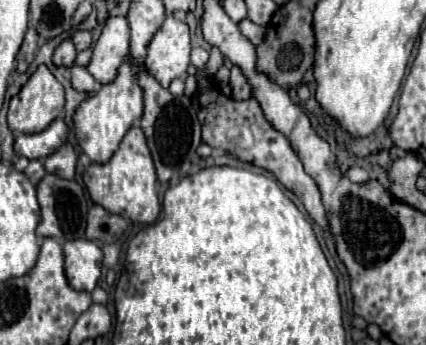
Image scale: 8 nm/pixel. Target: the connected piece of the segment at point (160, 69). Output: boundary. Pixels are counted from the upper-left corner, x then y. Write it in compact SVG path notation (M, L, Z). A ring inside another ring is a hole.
M168 16L148 46L146 68L164 88L168 88L174 78L186 74L186 68L190 66L190 50L192 42L186 22Z

